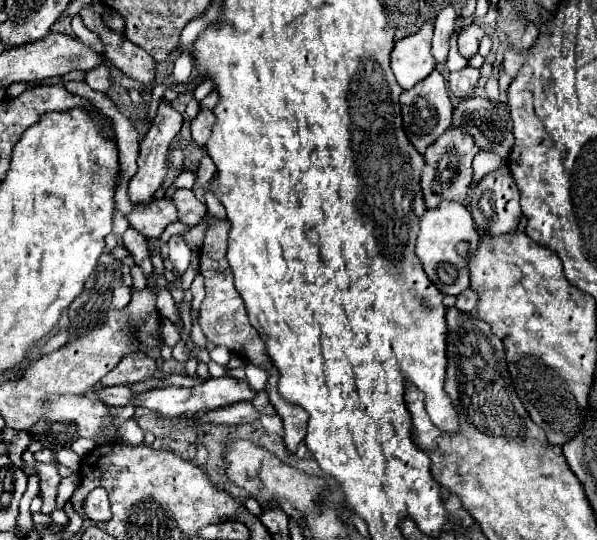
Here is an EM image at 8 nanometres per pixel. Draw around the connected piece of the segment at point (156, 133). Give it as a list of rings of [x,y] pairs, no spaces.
[[[160,100],[158,106],[158,114],[152,122],[152,126],[148,128],[144,140],[140,142],[140,156],[138,156],[138,174],[130,180],[130,188],[128,188],[128,196],[132,200],[132,204],[146,204],[154,198],[156,190],[160,188],[166,172],[168,172],[168,150],[170,150],[170,142],[172,138],[180,132],[182,128],[182,116],[170,106],[168,100]]]

